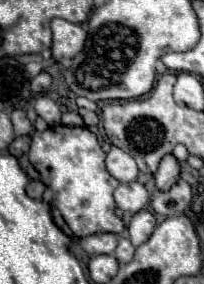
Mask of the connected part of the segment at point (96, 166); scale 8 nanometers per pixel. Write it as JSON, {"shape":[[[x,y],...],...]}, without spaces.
{"shape":[[[53,126],[45,132],[35,132],[29,152],[21,156],[21,168],[29,178],[41,180],[53,190],[51,214],[55,224],[71,238],[85,238],[97,232],[121,234],[123,222],[115,216],[113,190],[119,182],[105,170],[105,152],[101,150],[97,136],[89,128]]]}

